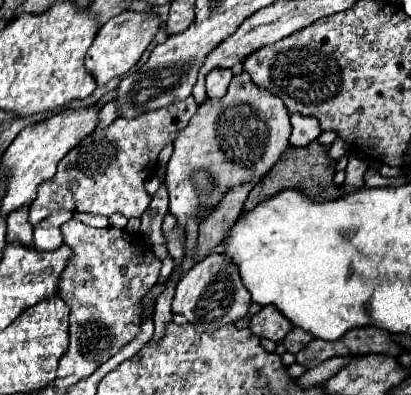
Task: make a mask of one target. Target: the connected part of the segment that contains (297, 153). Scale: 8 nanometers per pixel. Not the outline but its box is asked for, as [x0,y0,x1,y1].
[244,142,342,210]

